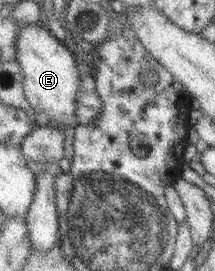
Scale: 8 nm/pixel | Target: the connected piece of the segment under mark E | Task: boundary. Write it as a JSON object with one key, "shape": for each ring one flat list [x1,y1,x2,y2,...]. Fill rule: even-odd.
{"shape":[[36,21,33,25,21,25,19,39,17,39,17,60,23,68,25,78,24,92,33,108,37,113,45,113,49,116,51,124,65,128,67,124,73,123,73,126,79,125,79,89,81,89,81,78,77,63,79,57,71,49,65,46,57,36,51,34,51,30,45,25,44,21]]}

